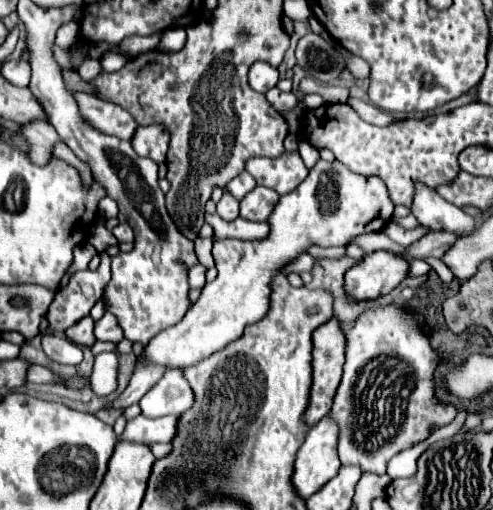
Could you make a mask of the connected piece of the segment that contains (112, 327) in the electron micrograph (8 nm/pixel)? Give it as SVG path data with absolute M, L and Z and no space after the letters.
M104 314L98 322L96 322L96 340L112 340L112 342L120 342L124 338L124 332L120 330L120 324L116 322L114 314Z

